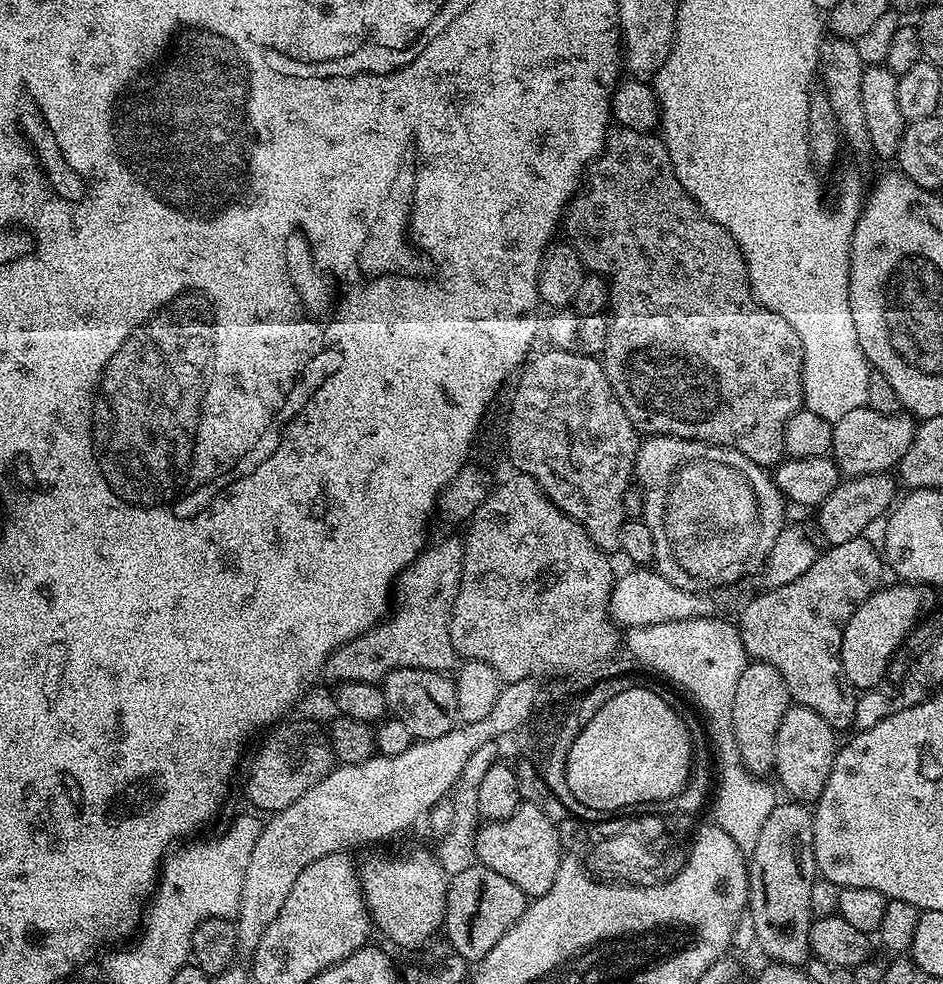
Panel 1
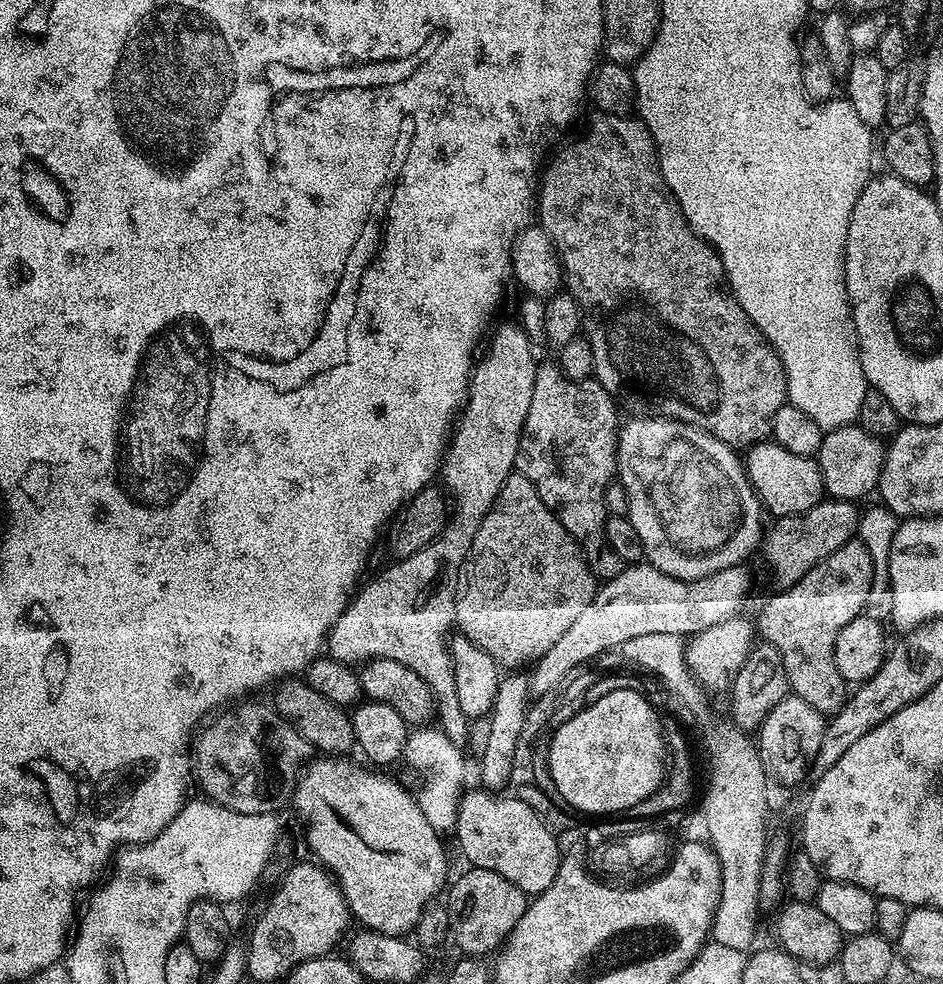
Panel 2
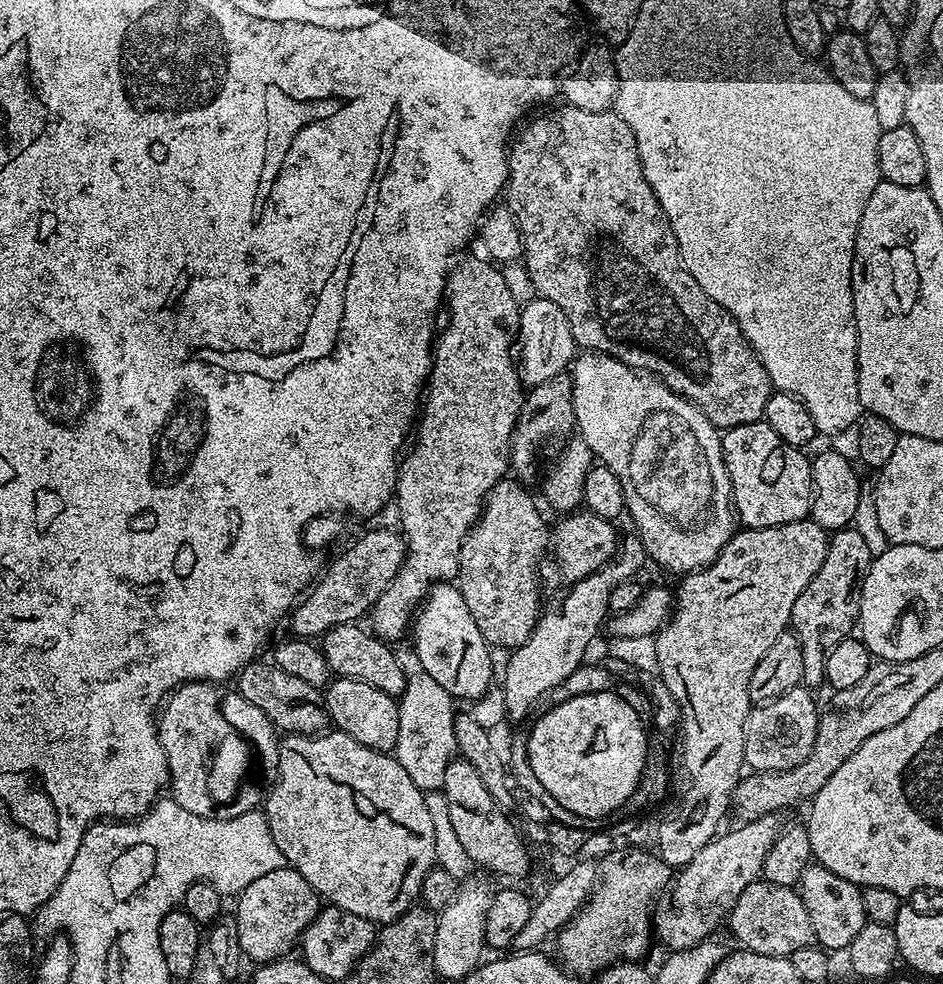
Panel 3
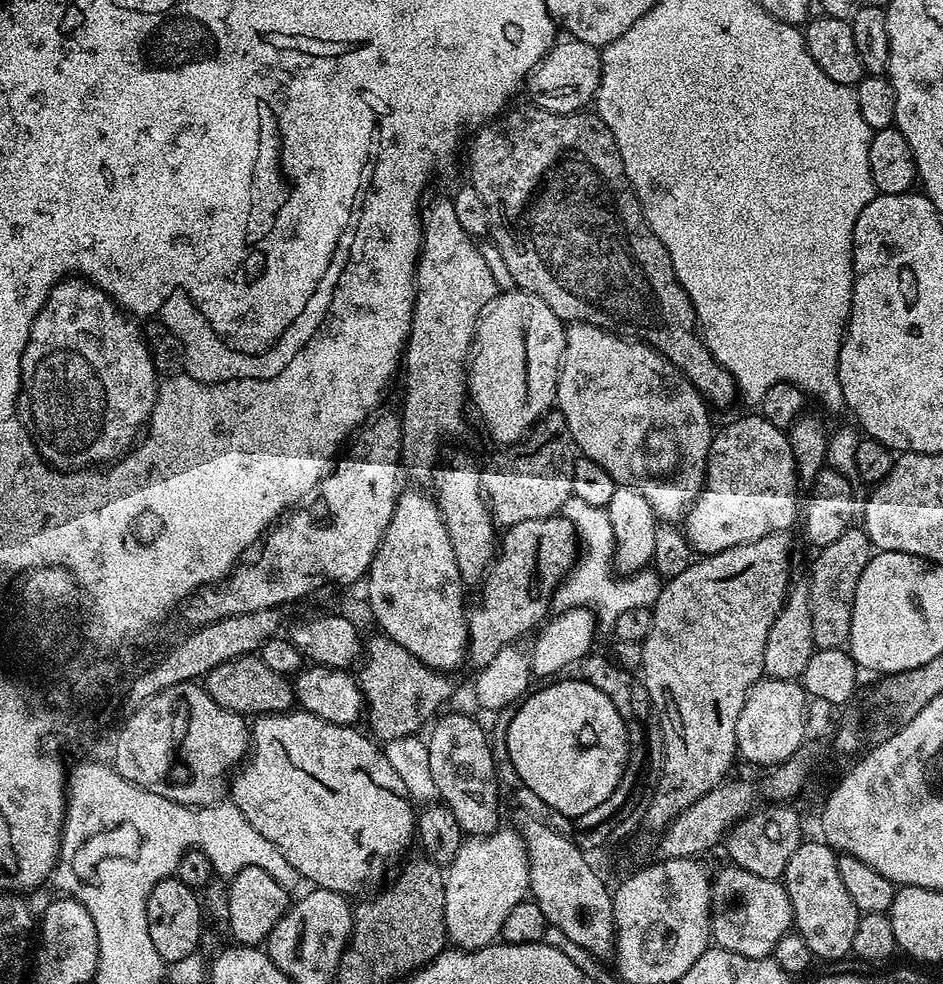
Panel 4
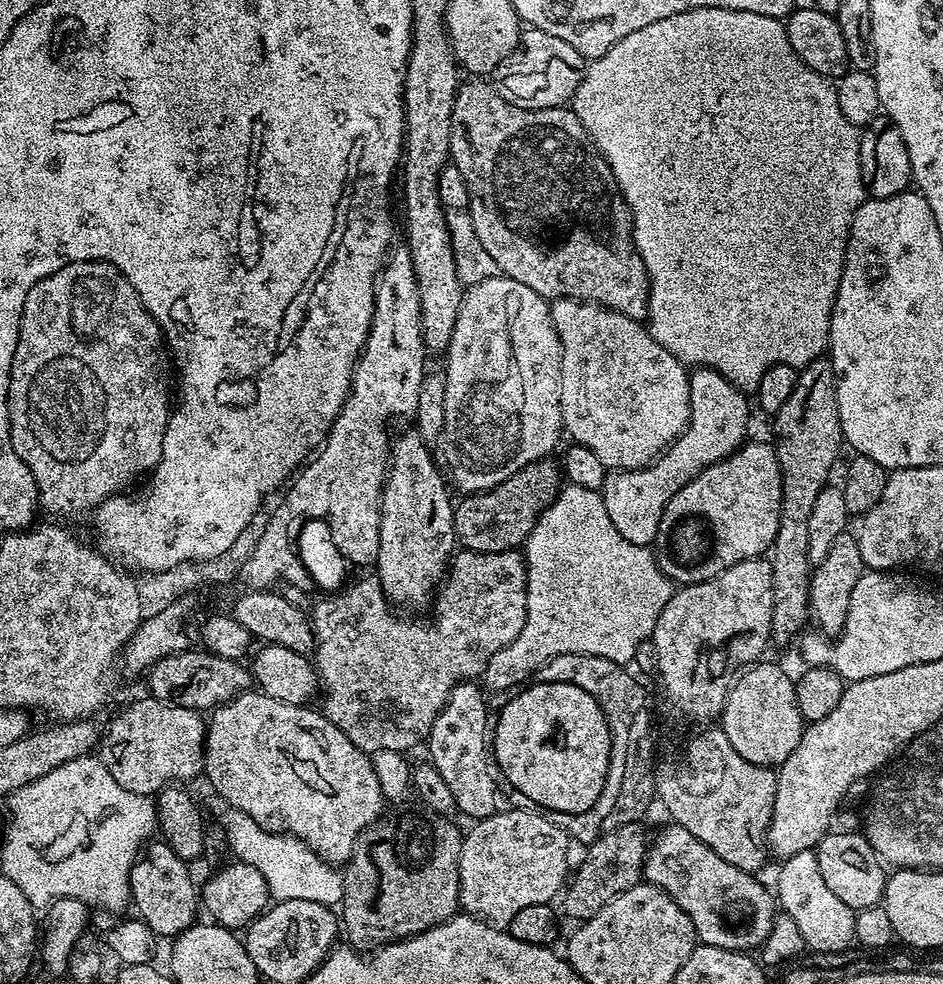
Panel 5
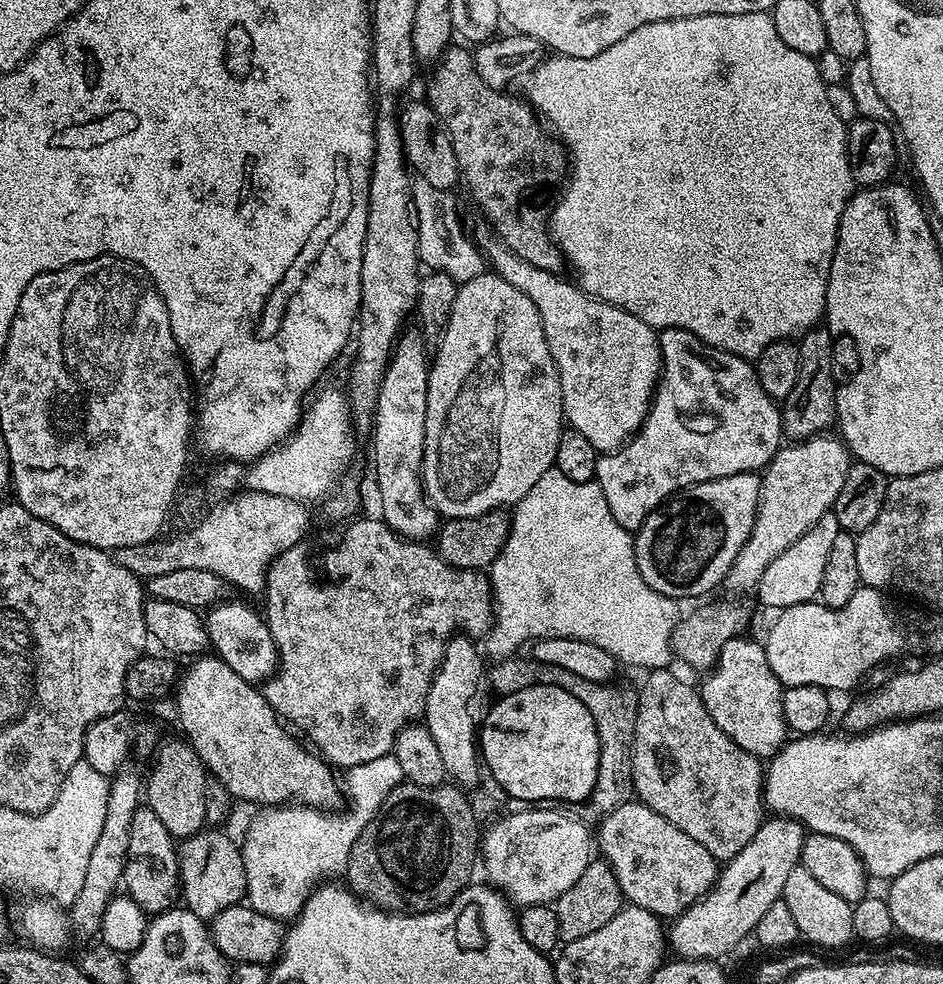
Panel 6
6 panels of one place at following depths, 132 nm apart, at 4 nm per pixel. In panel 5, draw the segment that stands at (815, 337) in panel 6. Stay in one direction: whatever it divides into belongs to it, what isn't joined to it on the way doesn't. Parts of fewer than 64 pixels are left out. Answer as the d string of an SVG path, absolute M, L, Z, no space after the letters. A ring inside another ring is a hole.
M821 358L799 369L794 386L794 394L786 398L782 410L774 413L776 420L776 440L774 447L782 474L782 510L778 518L778 534L770 549L772 562L772 638L771 643L788 644L797 639L809 627L810 582L814 567L810 559L810 510L814 510L814 501L829 483L828 475L840 456L840 448L845 447L842 434L842 422L838 418L838 394L836 393L836 375L831 359Z

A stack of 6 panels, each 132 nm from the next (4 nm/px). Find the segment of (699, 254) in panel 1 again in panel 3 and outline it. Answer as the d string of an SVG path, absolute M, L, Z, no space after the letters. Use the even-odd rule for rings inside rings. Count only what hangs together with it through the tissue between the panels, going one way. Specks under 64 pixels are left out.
M571 106L559 107L553 112L544 112L541 116L533 115L519 129L520 137L517 140L515 137L508 148L506 207L520 228L520 235L524 237L522 263L534 284L537 297L554 302L558 310L566 314L566 322L570 322L570 334L574 338L577 349L605 352L607 356L614 357L626 366L655 376L670 390L674 390L674 394L686 398L696 408L700 408L702 414L706 414L706 418L716 429L727 430L734 426L753 424L755 420L763 420L766 402L774 391L770 378L762 362L756 357L756 351L748 345L742 330L732 319L732 315L722 306L718 306L714 298L707 296L702 286L698 286L698 282L694 282L692 275L684 269L678 242L674 238L674 230L654 190L650 190L650 182L646 182L644 177L642 162L638 158L638 142L634 142L634 132L630 130L630 126L626 126L626 122L622 122L622 118L615 110L595 112L594 110L578 110Z

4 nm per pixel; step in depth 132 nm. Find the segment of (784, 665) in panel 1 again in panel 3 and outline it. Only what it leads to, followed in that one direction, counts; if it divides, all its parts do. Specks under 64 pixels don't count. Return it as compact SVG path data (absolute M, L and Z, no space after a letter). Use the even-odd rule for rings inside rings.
M853 526L831 533L826 558L818 574L810 578L810 586L806 586L806 590L798 594L798 602L794 602L790 628L802 646L803 683L809 689L816 690L819 684L825 683L826 658L830 650L834 650L838 642L849 639L857 627L862 582L873 559L865 539Z

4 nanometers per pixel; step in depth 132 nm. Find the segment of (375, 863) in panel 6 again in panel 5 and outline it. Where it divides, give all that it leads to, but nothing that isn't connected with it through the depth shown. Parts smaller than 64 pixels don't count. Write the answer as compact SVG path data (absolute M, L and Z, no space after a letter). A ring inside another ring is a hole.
M431 810L422 812L392 812L381 815L365 828L356 840L352 856L343 869L344 897L339 902L342 912L342 932L348 935L347 947L361 954L371 954L386 944L407 940L434 926L444 924L457 915L460 908L458 858L462 850L462 828L454 819Z

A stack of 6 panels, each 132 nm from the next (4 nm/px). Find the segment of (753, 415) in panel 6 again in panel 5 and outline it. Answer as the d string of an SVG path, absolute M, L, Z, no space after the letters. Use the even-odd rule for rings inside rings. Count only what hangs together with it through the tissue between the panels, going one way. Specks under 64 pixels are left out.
M697 367L689 375L688 385L690 386L690 410L692 416L688 419L686 430L666 449L660 457L647 464L645 468L635 468L634 470L612 470L608 477L604 479L602 495L606 514L610 514L610 522L614 522L614 530L622 534L622 538L632 540L636 544L645 546L651 545L658 534L658 526L662 522L664 508L702 470L714 466L720 460L724 460L730 454L734 454L745 443L748 432L748 400L741 389L736 388L725 376L718 374L712 368Z

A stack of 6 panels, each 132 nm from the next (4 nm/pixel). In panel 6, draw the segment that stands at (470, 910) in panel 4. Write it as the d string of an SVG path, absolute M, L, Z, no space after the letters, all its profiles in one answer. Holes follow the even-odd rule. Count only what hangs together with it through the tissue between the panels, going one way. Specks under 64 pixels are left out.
M532 806L527 810L518 813L508 812L504 817L493 826L492 829L485 831L482 836L482 868L484 864L484 872L487 883L491 887L501 891L508 897L513 905L523 906L525 904L552 904L562 894L566 894L566 890L570 890L570 886L574 886L574 882L578 882L578 878L582 874L582 870L586 870L586 866L594 858L594 836L590 831L589 825L584 823L583 820L577 818L575 815L567 816L564 812L551 812L551 807L548 806Z

